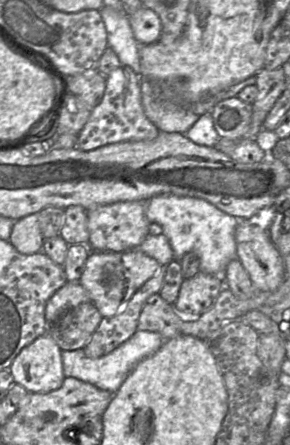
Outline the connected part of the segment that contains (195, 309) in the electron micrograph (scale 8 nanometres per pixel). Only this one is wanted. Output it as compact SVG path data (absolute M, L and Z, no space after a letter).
M198 272L194 277L183 280L174 309L184 321L195 321L212 307L223 287L224 281L221 277Z

